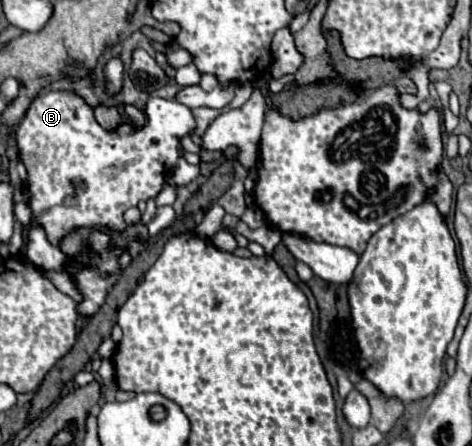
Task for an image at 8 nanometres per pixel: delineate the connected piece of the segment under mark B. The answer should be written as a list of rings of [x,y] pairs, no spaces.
[[[68,89],[68,91],[48,91],[46,95],[36,97],[34,103],[30,105],[30,109],[28,109],[24,121],[20,123],[20,127],[18,127],[18,131],[16,131],[20,161],[24,163],[24,167],[26,167],[26,171],[28,171],[26,191],[30,193],[28,203],[30,203],[30,209],[34,211],[34,223],[38,223],[38,227],[46,227],[46,235],[50,235],[50,243],[58,243],[58,247],[60,247],[60,241],[62,241],[64,237],[68,237],[72,231],[76,231],[76,229],[80,229],[80,227],[86,227],[86,229],[104,229],[104,231],[112,231],[112,233],[122,233],[122,231],[126,231],[126,227],[128,227],[126,221],[124,221],[126,209],[136,207],[140,201],[148,201],[148,199],[158,197],[158,193],[160,193],[162,187],[164,187],[164,181],[170,177],[170,167],[174,167],[176,161],[178,161],[178,157],[180,157],[180,153],[178,153],[178,143],[180,143],[180,139],[182,139],[186,133],[190,133],[194,127],[196,127],[196,123],[194,123],[194,117],[192,117],[190,109],[188,109],[186,105],[182,105],[182,103],[178,103],[178,101],[170,101],[170,99],[150,97],[150,99],[146,101],[144,125],[142,125],[142,127],[136,127],[132,121],[128,121],[128,123],[120,123],[116,129],[108,131],[108,129],[104,129],[104,127],[96,121],[94,113],[92,113],[92,107],[84,101],[84,97],[78,95],[78,93],[72,91],[72,89]]]

